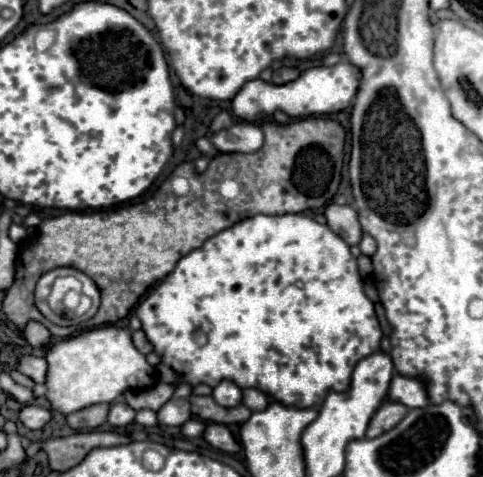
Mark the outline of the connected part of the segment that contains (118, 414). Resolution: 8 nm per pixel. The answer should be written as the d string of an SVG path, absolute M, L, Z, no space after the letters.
M116 402L110 406L108 424L114 428L126 428L128 424L134 422L134 416L136 416L136 410L132 410L126 402Z

